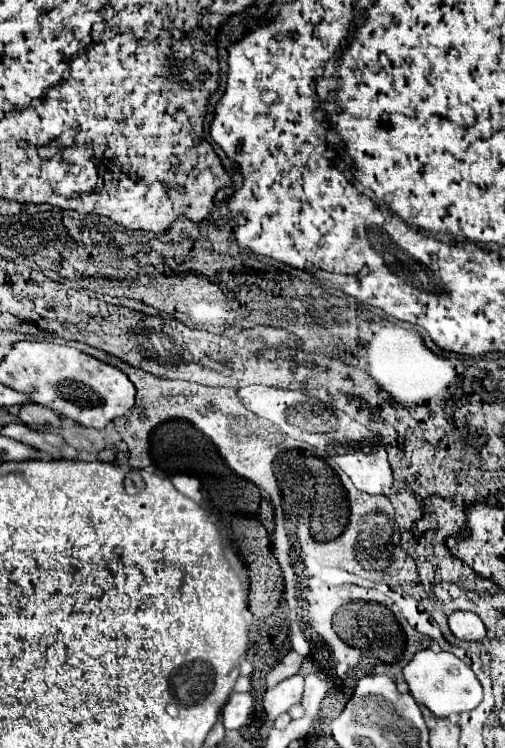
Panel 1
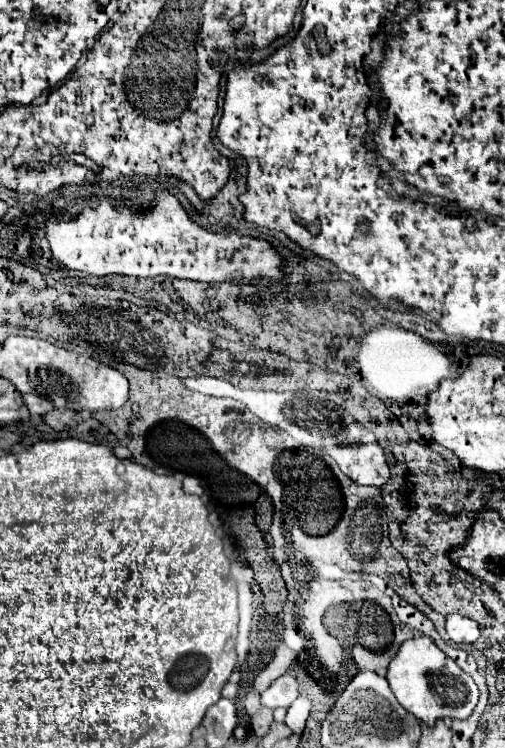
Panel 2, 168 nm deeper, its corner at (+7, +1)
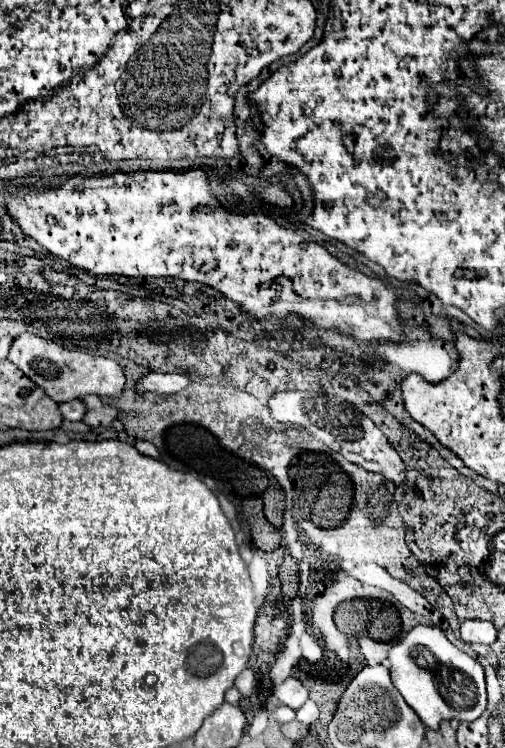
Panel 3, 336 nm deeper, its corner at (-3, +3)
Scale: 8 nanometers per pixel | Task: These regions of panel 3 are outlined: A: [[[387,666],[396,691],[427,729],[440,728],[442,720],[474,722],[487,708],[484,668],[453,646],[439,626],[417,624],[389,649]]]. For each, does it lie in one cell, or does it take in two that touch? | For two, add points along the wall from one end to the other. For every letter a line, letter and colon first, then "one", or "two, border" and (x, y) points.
A: one

